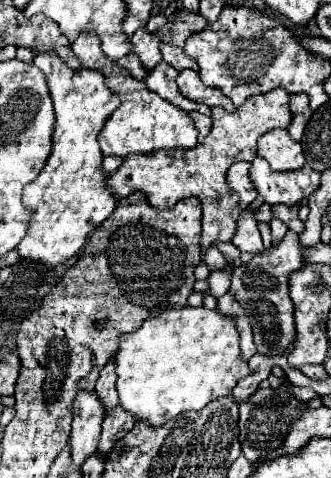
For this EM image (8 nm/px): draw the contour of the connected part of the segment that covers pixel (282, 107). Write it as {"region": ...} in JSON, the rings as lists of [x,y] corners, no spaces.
{"region":[[[272,90],[268,94],[258,94],[248,98],[234,112],[226,112],[224,108],[212,108],[212,130],[204,138],[202,144],[192,150],[160,150],[156,154],[130,154],[124,158],[118,170],[108,174],[106,186],[116,194],[116,198],[124,198],[132,192],[146,194],[150,206],[158,210],[166,210],[182,198],[196,196],[202,204],[201,259],[206,258],[208,248],[214,242],[232,240],[236,232],[236,218],[240,214],[238,196],[226,186],[226,170],[232,162],[244,158],[254,160],[256,156],[256,140],[272,128],[286,128],[292,120],[288,108],[290,94],[286,90]]]}

